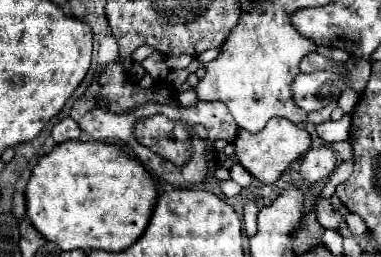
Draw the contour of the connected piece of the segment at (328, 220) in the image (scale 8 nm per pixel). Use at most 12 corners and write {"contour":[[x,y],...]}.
{"contour":[[328,199],[316,201],[316,219],[338,229],[342,215]]}

